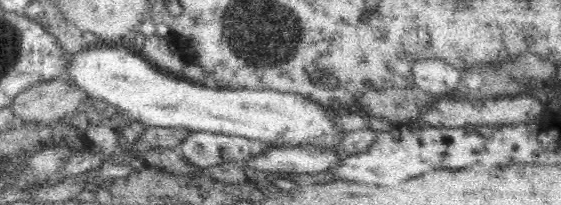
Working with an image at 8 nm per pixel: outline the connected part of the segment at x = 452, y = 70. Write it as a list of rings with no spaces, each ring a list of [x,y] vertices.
[[[435,59],[417,61],[412,68],[416,88],[433,96],[453,92],[461,82],[463,71]]]

